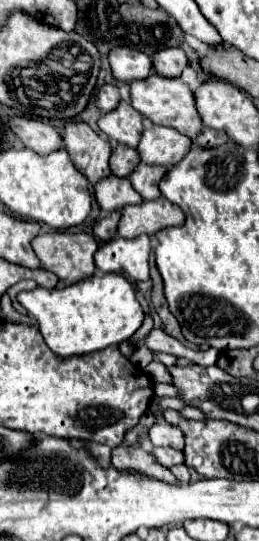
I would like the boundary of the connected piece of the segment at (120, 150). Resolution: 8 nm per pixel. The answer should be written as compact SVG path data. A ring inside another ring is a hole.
M118 144L110 156L110 170L116 176L128 176L132 172L132 168L138 166L138 162L140 162L140 156L134 148Z

